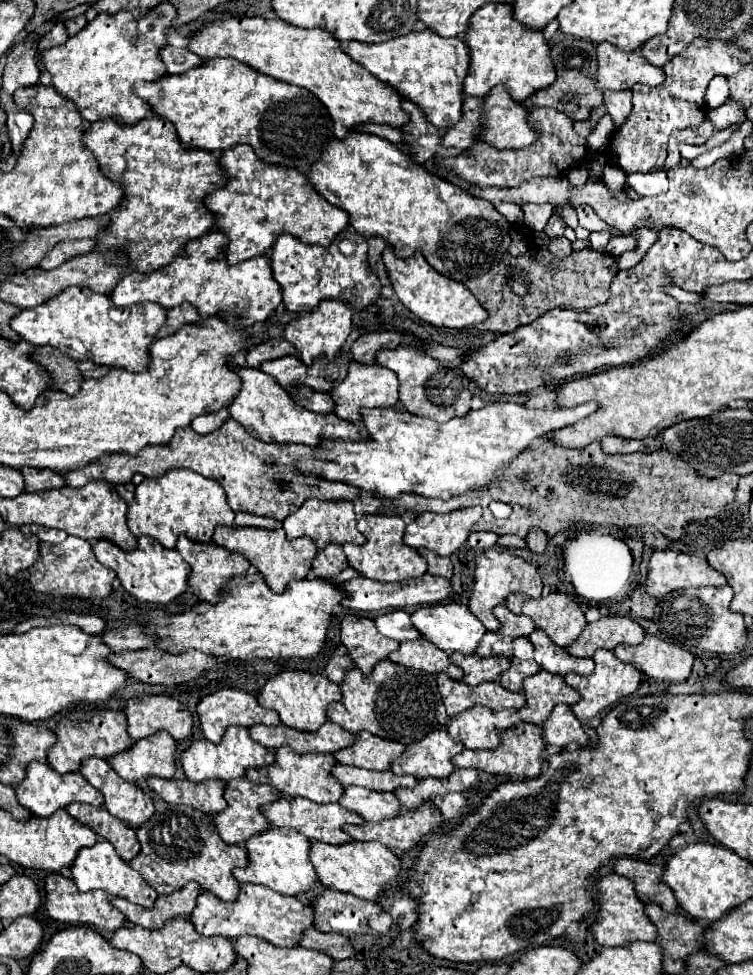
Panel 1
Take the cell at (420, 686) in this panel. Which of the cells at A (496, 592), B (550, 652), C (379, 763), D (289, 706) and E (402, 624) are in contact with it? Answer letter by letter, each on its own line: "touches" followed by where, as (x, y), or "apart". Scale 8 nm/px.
A: apart
B: apart
C: touches (381, 736)
D: touches (334, 701)
E: apart

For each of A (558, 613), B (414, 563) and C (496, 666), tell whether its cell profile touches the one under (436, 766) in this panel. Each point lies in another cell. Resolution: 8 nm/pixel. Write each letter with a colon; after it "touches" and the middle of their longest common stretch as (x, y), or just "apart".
A: apart
B: apart
C: apart

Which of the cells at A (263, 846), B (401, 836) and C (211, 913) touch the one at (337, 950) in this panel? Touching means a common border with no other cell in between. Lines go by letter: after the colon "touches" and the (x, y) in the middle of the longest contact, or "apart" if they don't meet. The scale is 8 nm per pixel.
A: apart
B: apart
C: touches (303, 933)

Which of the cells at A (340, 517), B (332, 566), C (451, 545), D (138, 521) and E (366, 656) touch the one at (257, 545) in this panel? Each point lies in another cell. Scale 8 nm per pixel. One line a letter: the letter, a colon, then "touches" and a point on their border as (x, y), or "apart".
A: touches (300, 536)
B: touches (313, 559)
C: apart
D: touches (220, 526)
E: apart

